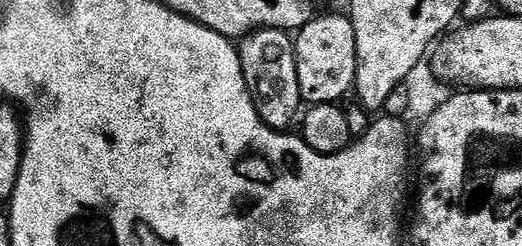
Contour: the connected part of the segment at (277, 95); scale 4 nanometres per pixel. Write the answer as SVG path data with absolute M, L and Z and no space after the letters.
M255 30L253 34L241 39L238 52L246 87L260 120L268 128L279 132L289 131L290 125L299 121L300 111L304 106L294 43L295 39L287 31Z

